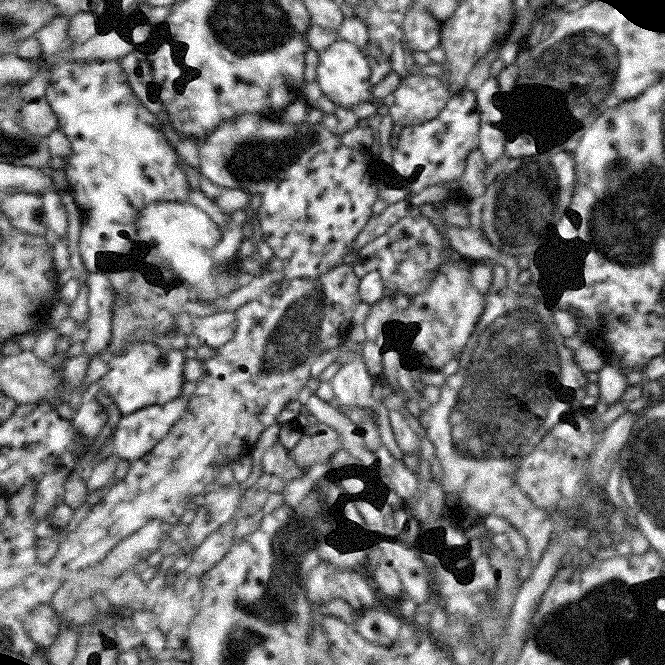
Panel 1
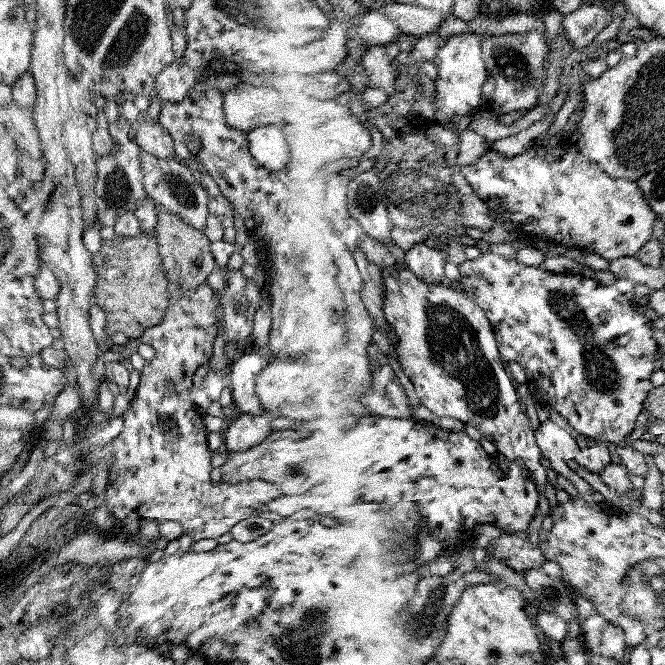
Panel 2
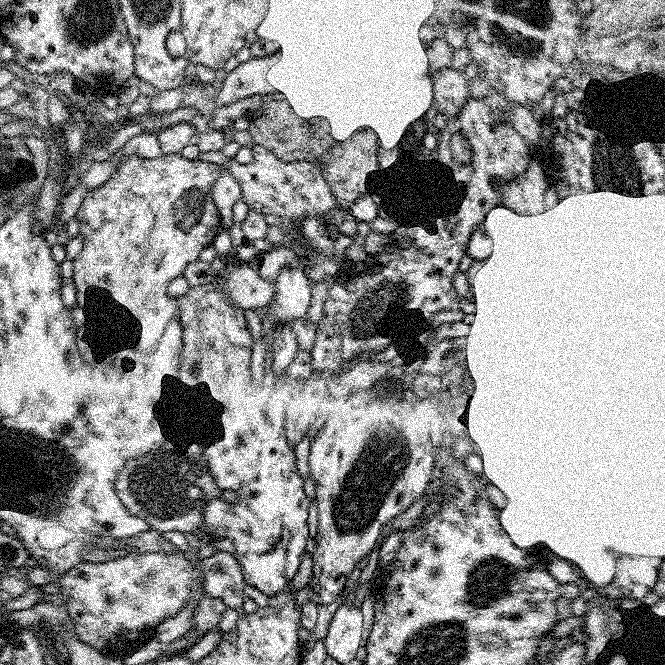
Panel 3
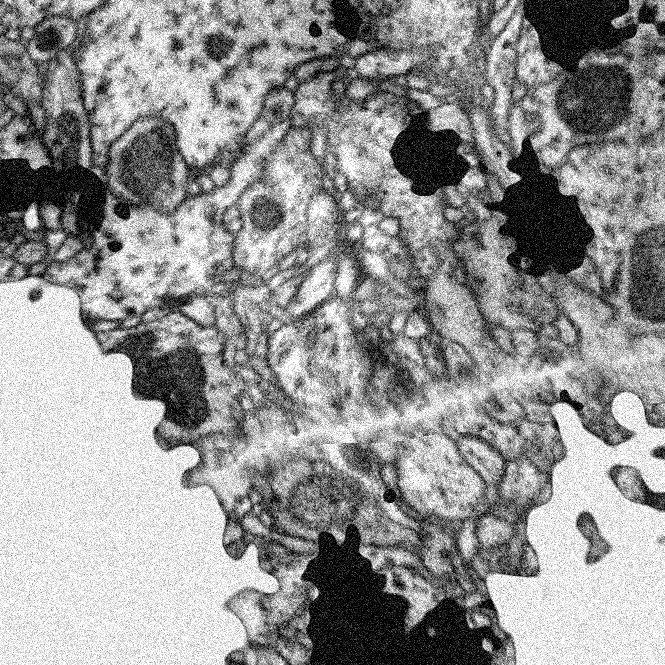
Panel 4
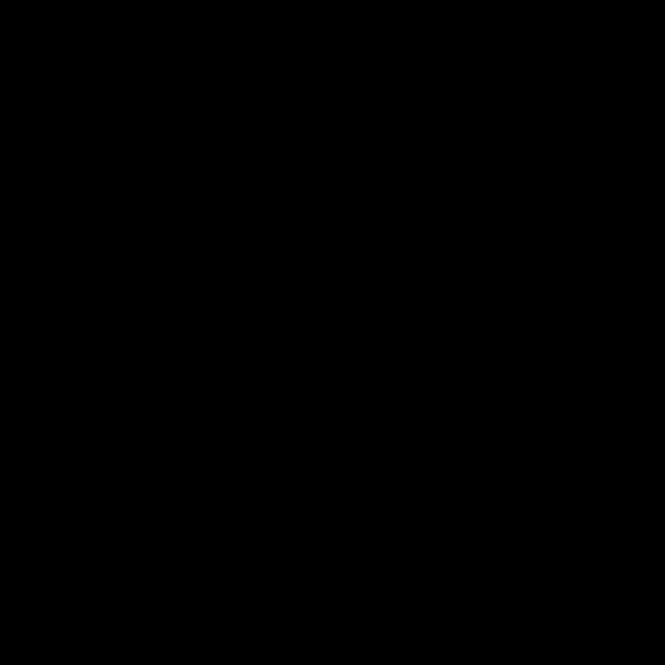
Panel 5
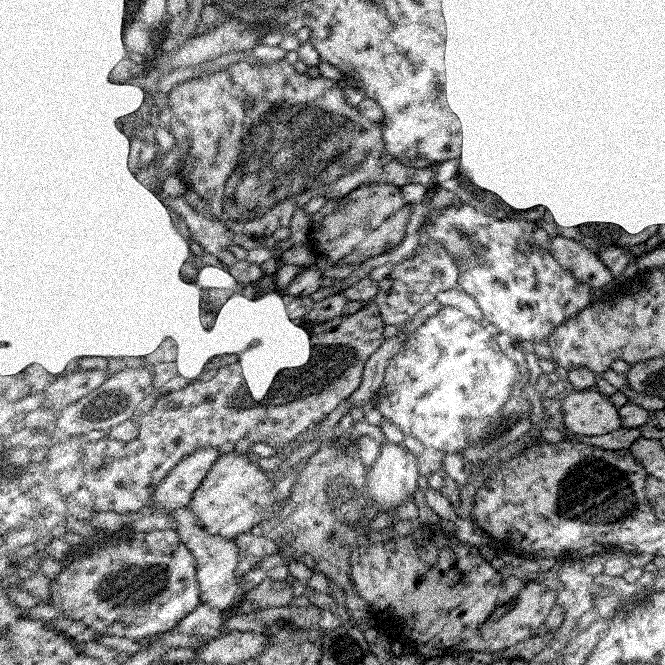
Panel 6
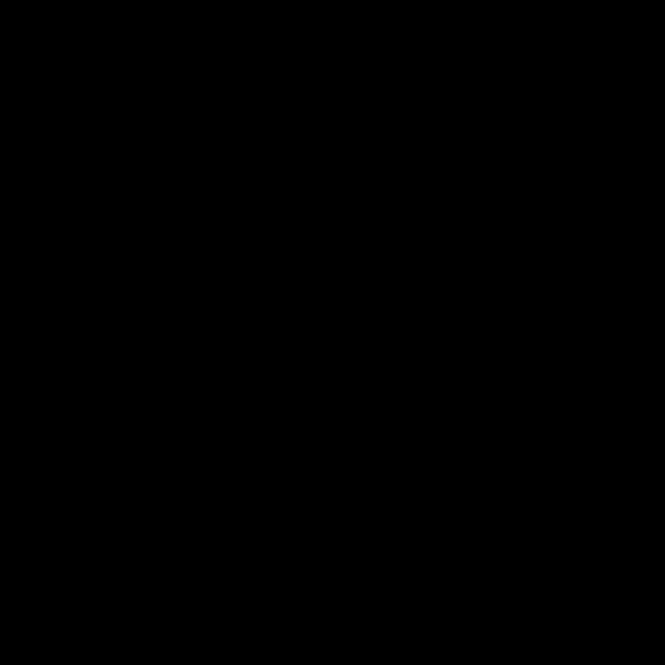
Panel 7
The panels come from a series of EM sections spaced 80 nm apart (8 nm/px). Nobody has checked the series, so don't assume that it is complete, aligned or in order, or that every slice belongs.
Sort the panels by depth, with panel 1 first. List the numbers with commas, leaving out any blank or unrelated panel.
1, 6, 3, 2, 4

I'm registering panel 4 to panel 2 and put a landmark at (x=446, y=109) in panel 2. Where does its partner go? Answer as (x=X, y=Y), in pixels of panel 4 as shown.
(x=404, y=582)

